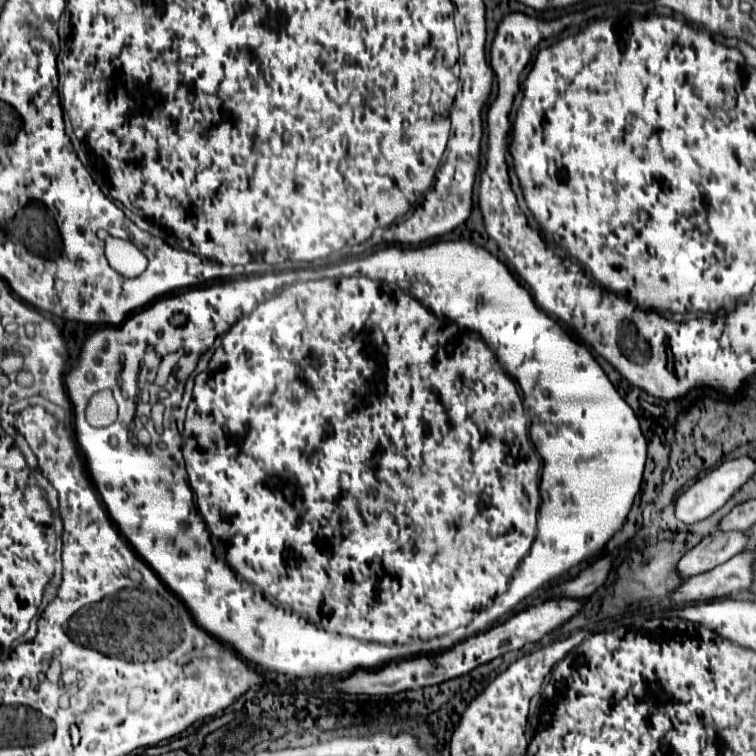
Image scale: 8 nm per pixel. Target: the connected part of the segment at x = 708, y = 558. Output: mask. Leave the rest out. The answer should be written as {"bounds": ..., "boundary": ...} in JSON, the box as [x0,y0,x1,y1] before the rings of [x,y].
{"bounds":[677,533,747,579],"boundary":[[[711,533],[679,559],[677,573],[683,579],[707,573],[709,569],[741,553],[745,543],[747,533]]]}

